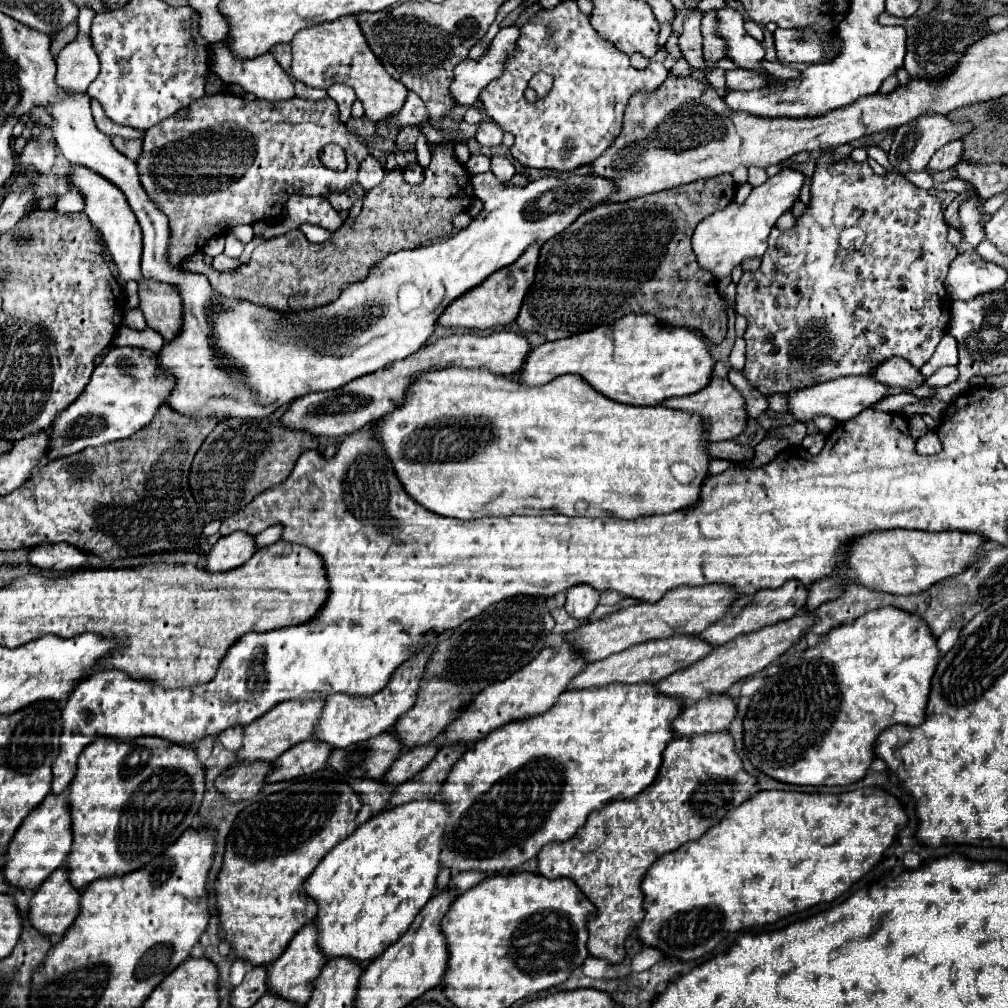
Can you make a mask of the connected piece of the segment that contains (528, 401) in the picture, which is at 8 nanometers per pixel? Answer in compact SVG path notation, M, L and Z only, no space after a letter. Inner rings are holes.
M447 368L439 372L425 372L419 376L413 384L409 384L407 396L403 398L403 404L395 408L395 412L385 414L379 422L369 424L369 430L375 434L377 442L383 446L385 456L393 464L393 470L403 484L405 492L423 508L441 514L441 516L453 516L463 520L483 518L483 516L511 516L511 514L523 514L523 516L545 516L545 514L565 514L565 516L587 516L587 518L603 518L603 516L617 516L625 520L633 520L647 514L667 514L671 510L681 510L693 502L697 502L699 486L707 478L707 442L701 436L701 418L695 414L687 414L681 410L667 410L665 406L655 408L641 408L641 406L623 406L619 402L613 402L605 398L603 394L595 392L585 380L579 376L567 374L559 376L543 386L531 388L515 384L507 376L491 376L483 370L461 370L461 368ZM673 466L689 466L689 482L679 480L673 474Z

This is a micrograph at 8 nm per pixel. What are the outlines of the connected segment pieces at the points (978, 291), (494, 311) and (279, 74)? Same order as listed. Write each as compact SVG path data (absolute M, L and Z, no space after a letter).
M973 248L959 252L951 262L951 270L945 280L945 288L953 300L973 300L975 296L1001 290L1007 282L1007 272L983 260Z
M539 246L529 248L523 252L523 256L511 264L511 268L503 268L499 272L493 272L487 280L483 280L479 286L467 290L463 296L455 298L439 316L439 326L445 328L471 328L471 330L489 330L499 326L509 326L515 322L523 296L527 288L531 286L531 280L535 276L535 260L539 256Z
M217 42L211 46L211 72L215 72L223 82L237 84L245 92L255 94L257 100L281 102L281 100L289 100L295 96L293 82L291 82L289 74L275 62L275 58L271 54L257 56L255 60L235 60L235 56L231 56L227 52L227 48L223 48L223 42Z

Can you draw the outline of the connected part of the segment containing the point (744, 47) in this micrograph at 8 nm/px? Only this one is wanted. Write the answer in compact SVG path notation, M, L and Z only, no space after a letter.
M729 6L717 10L717 16L719 16L719 34L727 40L727 58L731 58L745 70L759 70L767 74L767 70L759 66L759 62L765 56L763 46L745 32L743 16Z

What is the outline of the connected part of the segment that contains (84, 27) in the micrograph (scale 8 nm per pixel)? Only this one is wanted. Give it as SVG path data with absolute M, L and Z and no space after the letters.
M89 8L79 12L79 18L77 18L79 34L57 56L55 84L63 86L69 92L87 92L89 84L99 74L99 58L91 44L93 16L95 14Z

